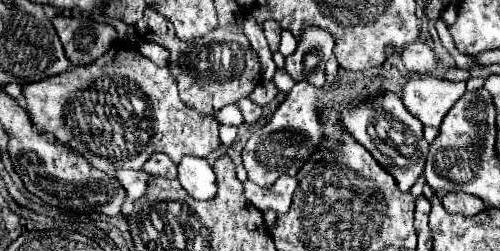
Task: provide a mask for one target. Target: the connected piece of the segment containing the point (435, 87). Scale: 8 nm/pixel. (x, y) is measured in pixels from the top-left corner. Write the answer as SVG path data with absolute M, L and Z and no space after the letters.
M418 77L406 83L402 101L424 125L440 127L452 105L464 95L466 81Z

